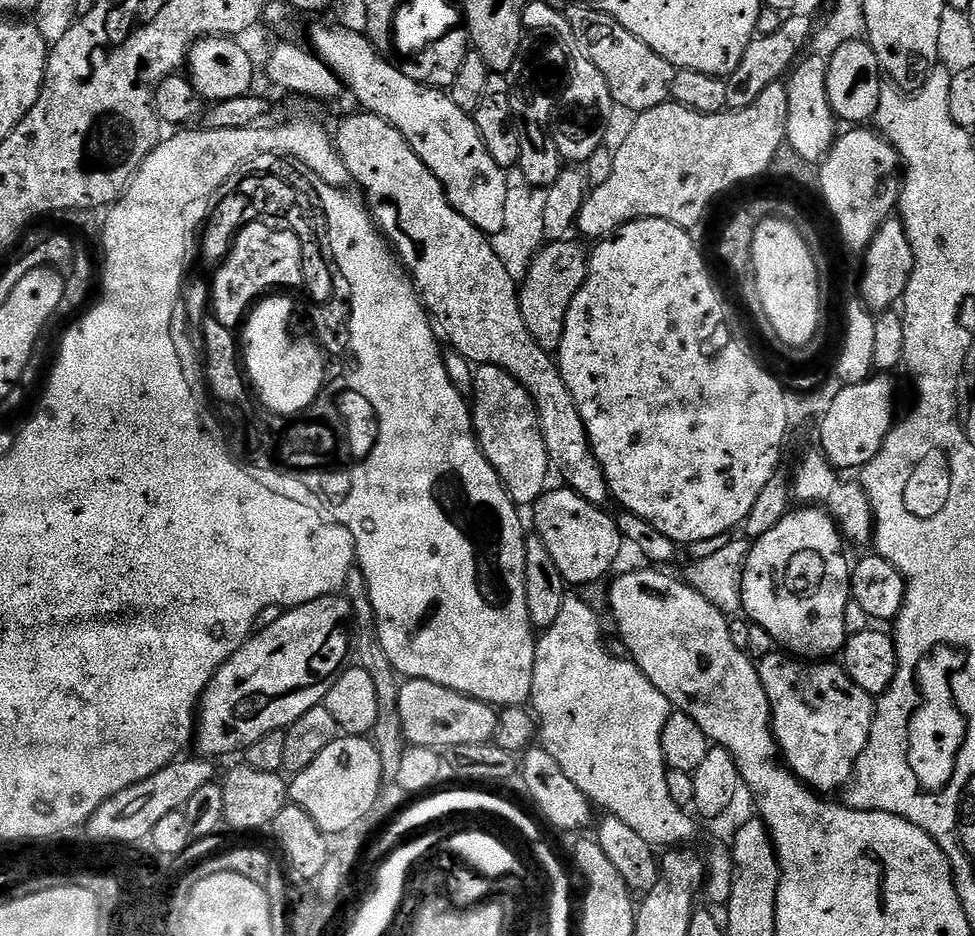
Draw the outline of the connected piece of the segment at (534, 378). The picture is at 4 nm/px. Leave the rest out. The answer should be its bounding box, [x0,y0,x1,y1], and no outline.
[334,110,610,509]

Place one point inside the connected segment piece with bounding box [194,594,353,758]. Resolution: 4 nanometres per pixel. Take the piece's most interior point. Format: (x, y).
(288, 668)

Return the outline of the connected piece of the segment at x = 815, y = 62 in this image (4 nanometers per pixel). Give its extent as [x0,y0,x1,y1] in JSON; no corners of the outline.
[786,56,838,162]

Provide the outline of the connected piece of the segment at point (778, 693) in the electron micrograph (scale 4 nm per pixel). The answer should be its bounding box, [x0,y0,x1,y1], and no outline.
[759,650,874,794]

